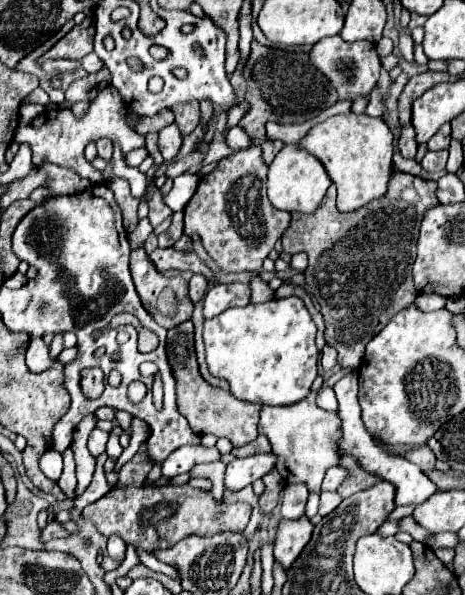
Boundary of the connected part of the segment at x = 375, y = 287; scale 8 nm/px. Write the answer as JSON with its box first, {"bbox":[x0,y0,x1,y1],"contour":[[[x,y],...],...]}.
{"bbox":[281,172,439,366],"contour":[[[395,172],[389,180],[387,194],[355,212],[345,214],[335,208],[335,186],[327,190],[323,202],[315,212],[293,212],[291,226],[281,236],[283,252],[307,252],[309,266],[305,270],[305,282],[311,290],[311,296],[321,306],[321,314],[325,318],[325,342],[339,352],[337,362],[341,366],[357,366],[355,358],[363,358],[367,342],[379,334],[399,310],[413,304],[419,296],[417,288],[413,286],[411,268],[415,262],[421,218],[429,208],[439,204],[435,188],[437,182]]]}

